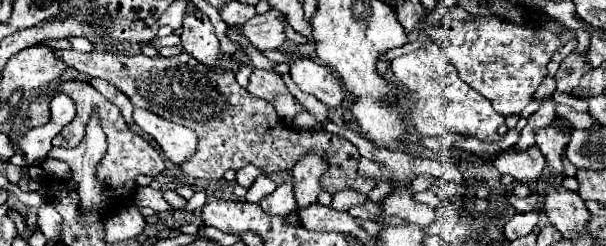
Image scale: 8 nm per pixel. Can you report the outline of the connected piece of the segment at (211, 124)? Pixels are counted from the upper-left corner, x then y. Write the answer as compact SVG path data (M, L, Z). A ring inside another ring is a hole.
M56 50L66 66L90 78L104 78L124 92L136 108L152 110L162 114L162 118L192 128L198 134L198 146L192 154L192 162L184 162L182 170L192 178L218 180L226 170L242 168L248 162L260 166L266 174L276 170L290 170L296 160L308 150L316 150L328 158L330 168L324 174L324 190L340 192L344 188L356 188L368 194L374 188L374 180L362 178L358 174L358 148L346 138L338 138L330 132L300 132L290 130L276 120L276 110L262 98L252 96L242 88L234 74L216 74L208 66L196 62L190 54L182 52L172 58L148 58L138 56L116 56L110 52L76 52L76 50Z

